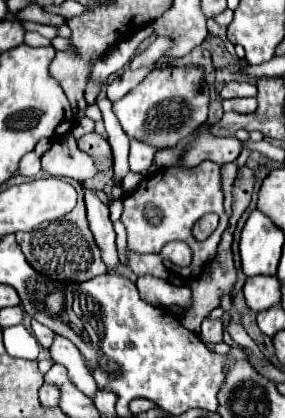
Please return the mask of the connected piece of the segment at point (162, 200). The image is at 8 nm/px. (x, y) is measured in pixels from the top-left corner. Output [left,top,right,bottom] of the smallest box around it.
[122,160,228,278]

